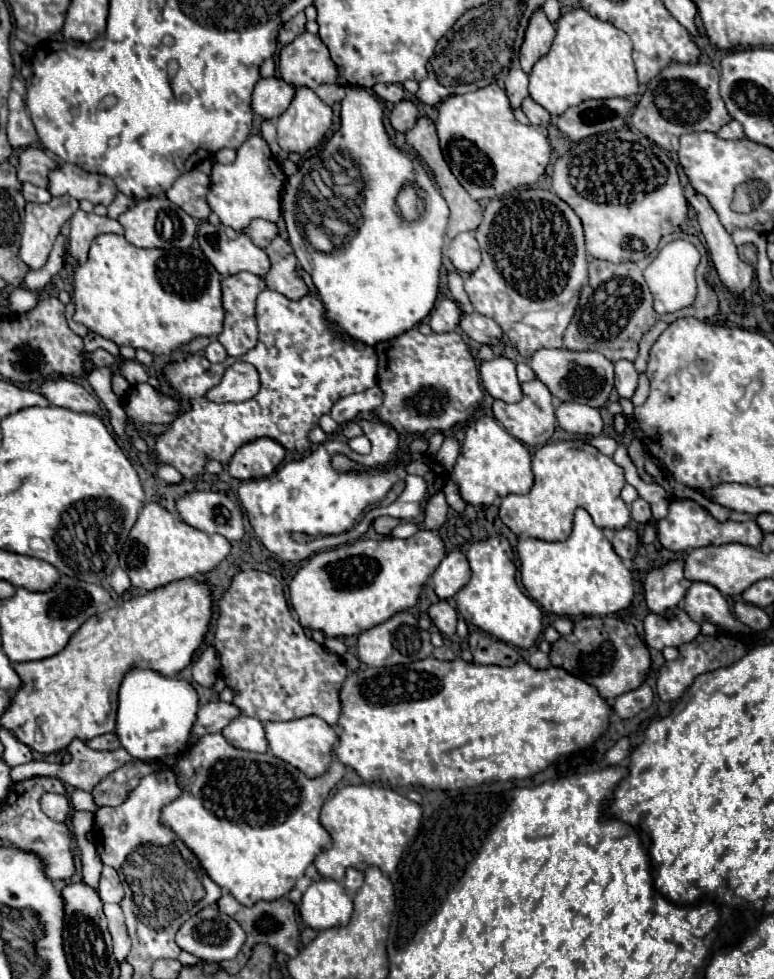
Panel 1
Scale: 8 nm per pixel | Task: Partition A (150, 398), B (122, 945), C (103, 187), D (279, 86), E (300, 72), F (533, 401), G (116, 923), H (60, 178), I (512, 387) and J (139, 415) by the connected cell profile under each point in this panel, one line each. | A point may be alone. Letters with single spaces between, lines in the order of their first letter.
A J
B G
C H
D
E
F
I

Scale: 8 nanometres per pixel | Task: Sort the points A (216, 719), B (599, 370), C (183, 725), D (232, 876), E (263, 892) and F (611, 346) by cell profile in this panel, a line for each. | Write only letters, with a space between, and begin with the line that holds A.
A
B
C
D E
F

